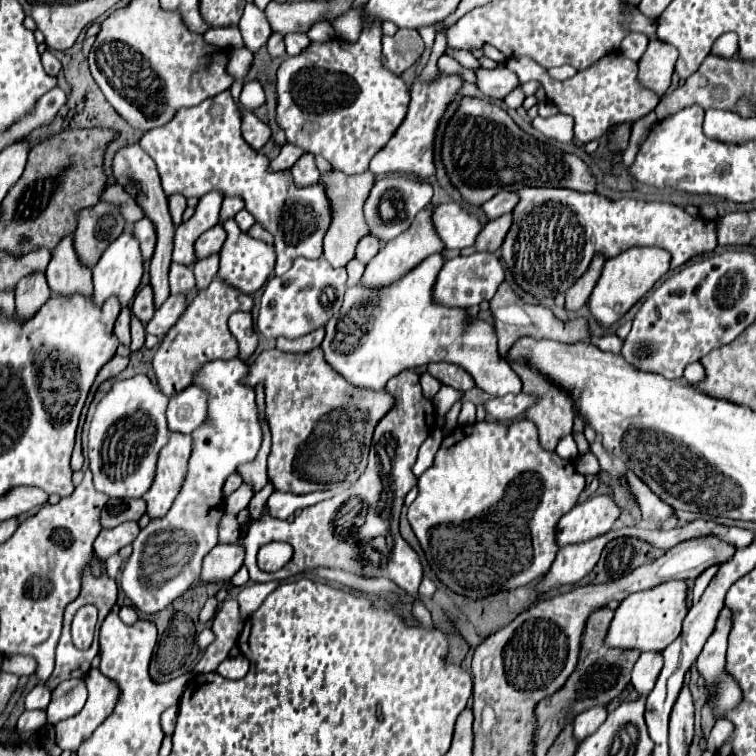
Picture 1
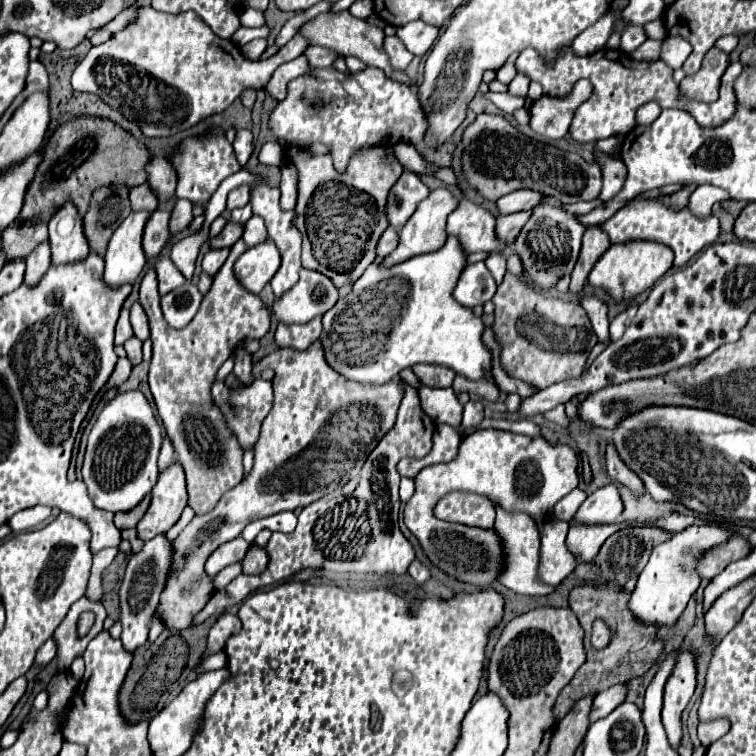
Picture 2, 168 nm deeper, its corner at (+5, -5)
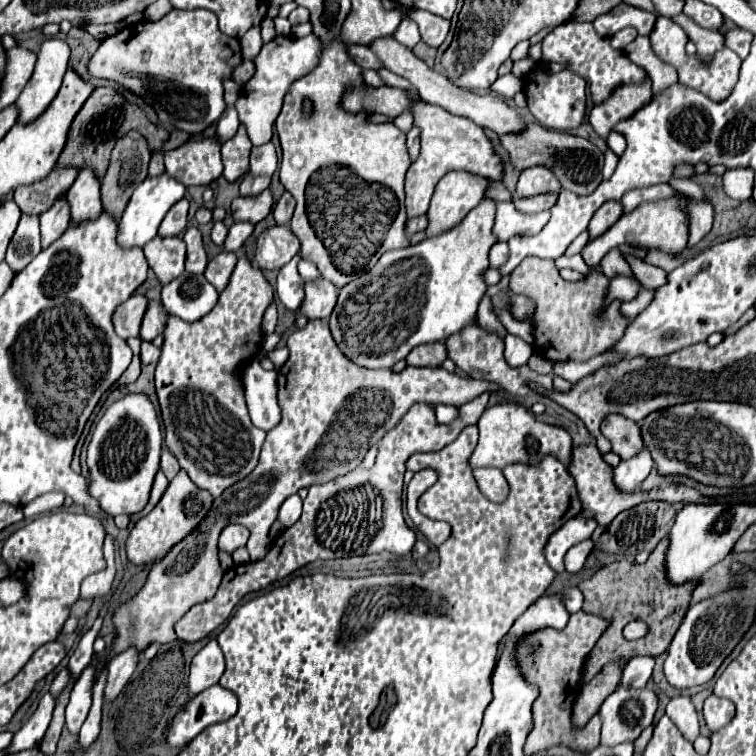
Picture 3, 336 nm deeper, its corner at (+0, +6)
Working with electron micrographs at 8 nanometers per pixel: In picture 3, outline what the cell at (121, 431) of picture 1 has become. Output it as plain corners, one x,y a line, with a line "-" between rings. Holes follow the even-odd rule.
127,393
117,399
97,423
87,447
89,493
109,515
131,515
141,511
149,501
153,477
159,471
161,425
151,399
145,393

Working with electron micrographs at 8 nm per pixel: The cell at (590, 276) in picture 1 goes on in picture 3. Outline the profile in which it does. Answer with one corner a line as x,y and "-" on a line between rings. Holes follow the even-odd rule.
607,201
605,205
601,205
587,227
589,239
595,239
597,235
603,235
607,229
611,229
621,215
623,215
623,211
621,211
619,201

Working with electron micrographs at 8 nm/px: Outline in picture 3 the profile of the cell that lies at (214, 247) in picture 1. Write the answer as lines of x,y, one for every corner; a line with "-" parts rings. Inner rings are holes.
265,189
259,197
255,199
245,199
245,197
237,197
231,205
231,215
233,221
249,221
249,223
259,223
261,219
267,217
267,213
273,207
273,199
271,199
271,191

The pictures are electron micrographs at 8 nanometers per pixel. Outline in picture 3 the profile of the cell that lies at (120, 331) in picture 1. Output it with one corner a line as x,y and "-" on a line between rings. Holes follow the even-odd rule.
131,295
123,305
117,307
113,315
113,325
121,339
139,337
139,327
141,327
145,307
147,307
147,297
143,295

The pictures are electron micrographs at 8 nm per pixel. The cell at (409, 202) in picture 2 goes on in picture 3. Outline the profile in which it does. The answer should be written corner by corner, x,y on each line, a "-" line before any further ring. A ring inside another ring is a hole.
413,127
407,133
407,151
409,151
411,161
415,161
419,157
419,129
417,127

